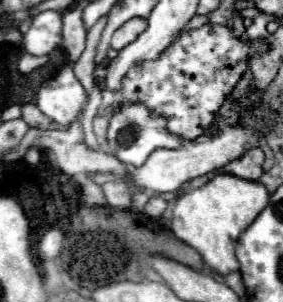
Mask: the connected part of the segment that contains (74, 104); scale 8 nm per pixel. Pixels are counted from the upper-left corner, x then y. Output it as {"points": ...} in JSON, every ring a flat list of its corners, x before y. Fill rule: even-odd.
{"points":[[63,66,53,78,45,80,37,92,39,110,53,122,73,124,87,106,87,92,77,80,73,66]]}

